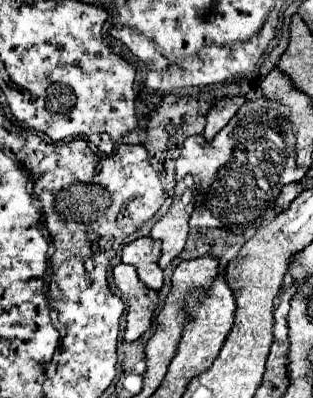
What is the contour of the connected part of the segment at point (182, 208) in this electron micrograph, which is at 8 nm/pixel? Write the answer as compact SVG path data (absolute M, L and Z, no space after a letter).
M186 176L180 184L176 184L176 194L170 210L154 224L152 238L162 242L162 258L160 266L166 268L182 250L188 238L188 220L194 210L194 198L192 198L192 178Z

